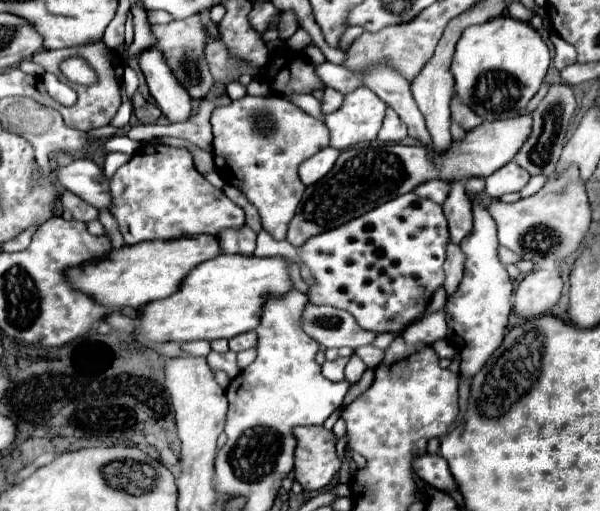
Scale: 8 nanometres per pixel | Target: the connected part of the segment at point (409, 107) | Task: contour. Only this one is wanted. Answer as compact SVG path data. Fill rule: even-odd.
M371 66L363 74L363 84L371 88L387 106L391 106L409 126L409 136L419 140L429 150L429 154L433 154L433 142L425 128L423 114L419 112L417 102L411 94L409 82L387 66Z

